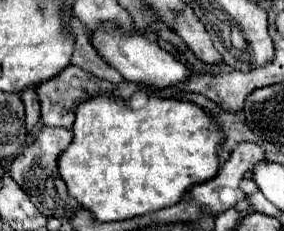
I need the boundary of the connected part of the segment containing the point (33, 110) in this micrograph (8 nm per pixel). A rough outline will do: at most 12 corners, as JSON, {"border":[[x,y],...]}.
{"border":[[21,91],[25,105],[25,127],[31,133],[37,125],[37,95]]}

